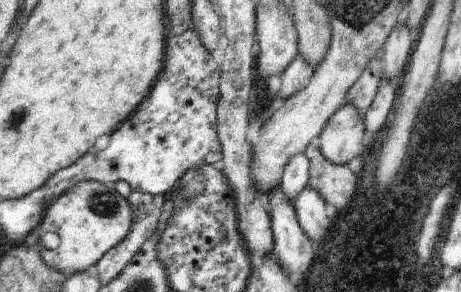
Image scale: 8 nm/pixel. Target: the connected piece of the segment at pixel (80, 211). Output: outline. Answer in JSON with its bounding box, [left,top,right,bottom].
[39,182,132,274]

